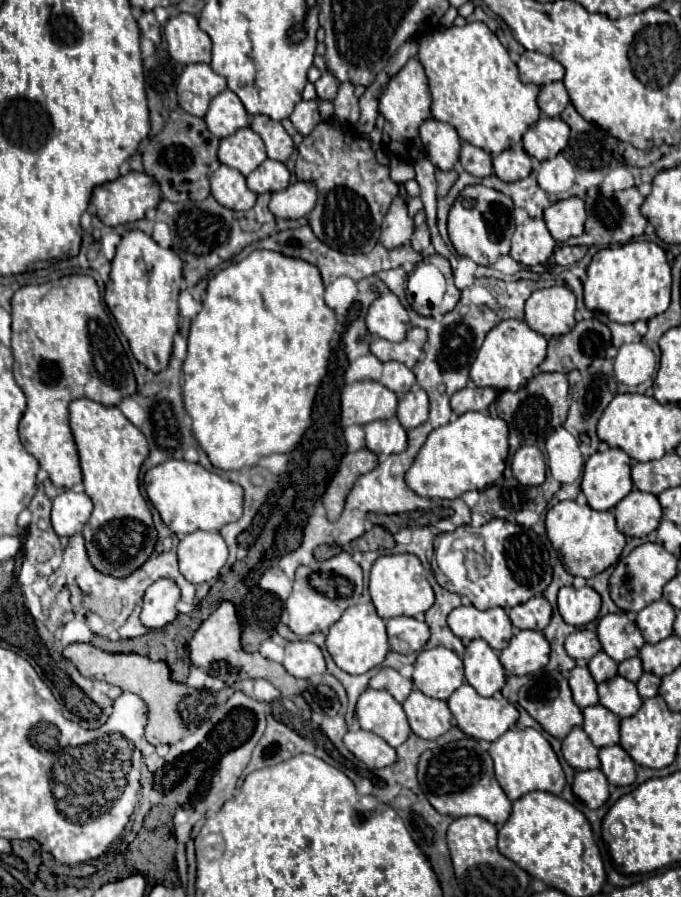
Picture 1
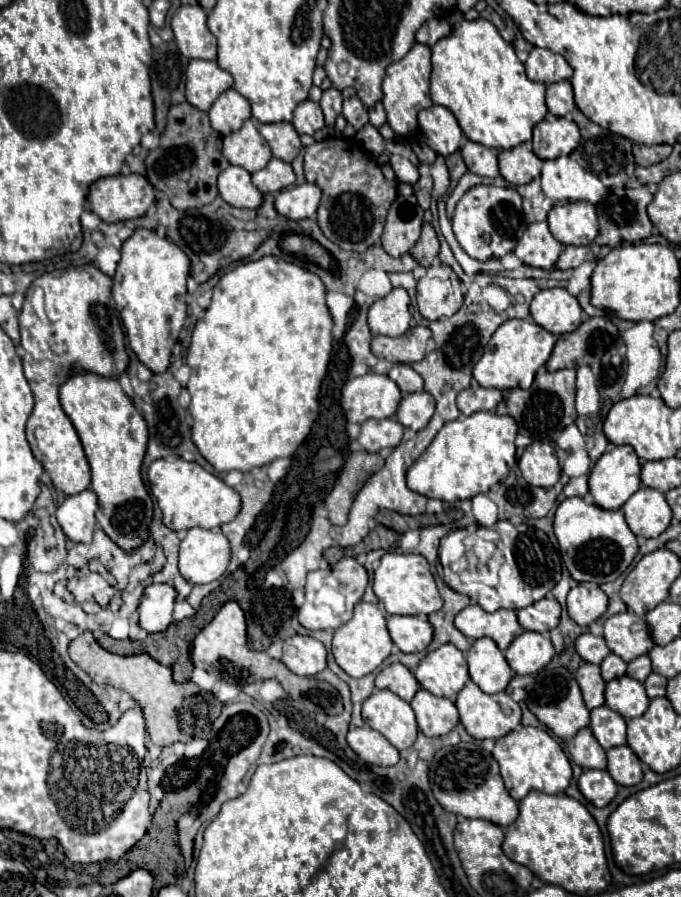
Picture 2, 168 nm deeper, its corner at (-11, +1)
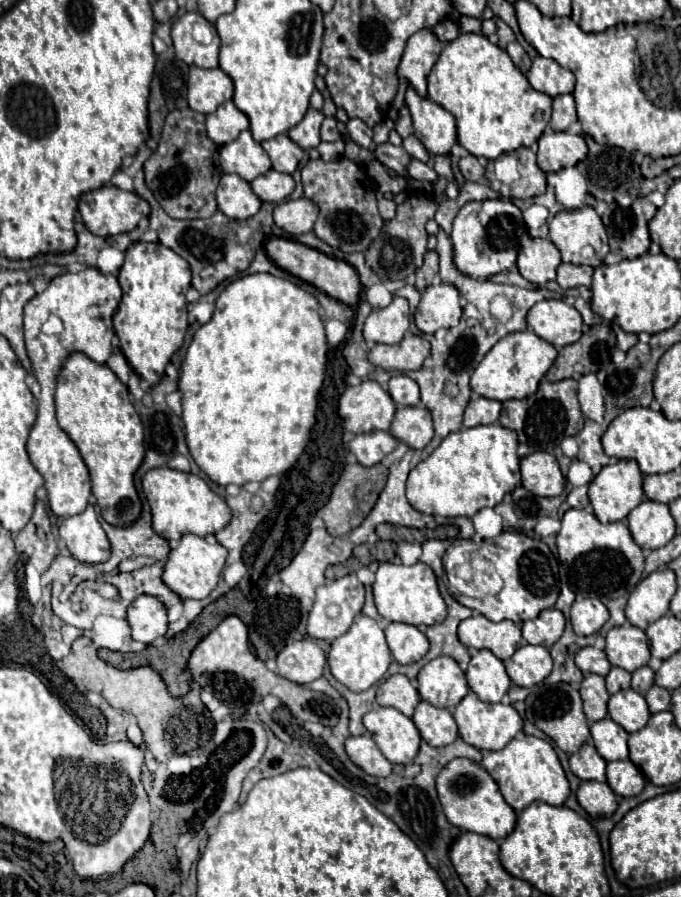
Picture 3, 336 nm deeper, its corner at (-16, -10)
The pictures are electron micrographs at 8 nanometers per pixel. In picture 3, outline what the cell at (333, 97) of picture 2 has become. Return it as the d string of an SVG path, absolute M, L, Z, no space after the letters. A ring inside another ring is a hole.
M332 117L324 119L322 131L320 131L320 139L322 141L338 141L340 139L340 133L336 129L336 119L332 119Z

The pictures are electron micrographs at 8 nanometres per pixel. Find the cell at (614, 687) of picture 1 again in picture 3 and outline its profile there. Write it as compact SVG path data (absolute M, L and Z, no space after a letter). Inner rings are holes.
M626 689L610 697L608 717L620 727L624 727L628 733L634 733L648 723L650 711L648 711L646 699L640 693Z

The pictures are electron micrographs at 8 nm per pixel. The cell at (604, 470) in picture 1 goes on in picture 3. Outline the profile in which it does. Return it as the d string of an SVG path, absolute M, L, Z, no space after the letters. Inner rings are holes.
M620 459L602 467L590 483L588 497L600 523L622 521L644 497L638 463Z

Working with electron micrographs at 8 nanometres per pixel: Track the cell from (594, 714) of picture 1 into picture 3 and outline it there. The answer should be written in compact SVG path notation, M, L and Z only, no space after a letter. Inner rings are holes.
M604 717L596 723L590 725L590 735L592 743L598 751L598 755L604 761L618 761L618 759L628 759L628 733L616 725L610 717Z

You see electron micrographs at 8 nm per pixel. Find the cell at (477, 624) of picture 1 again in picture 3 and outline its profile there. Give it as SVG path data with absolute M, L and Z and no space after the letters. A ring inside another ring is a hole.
M475 613L458 625L458 639L468 649L490 649L498 659L506 661L518 647L524 645L522 631L512 621L494 623Z

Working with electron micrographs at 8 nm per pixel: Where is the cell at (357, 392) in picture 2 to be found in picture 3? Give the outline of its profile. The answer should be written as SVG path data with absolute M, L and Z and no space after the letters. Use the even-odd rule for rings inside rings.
M350 369L346 389L338 401L338 415L342 417L346 431L388 431L388 423L392 423L396 405L392 403L392 397L386 390L371 379L372 375L373 373L370 373L368 377L358 377ZM354 377L358 379L358 383L354 381Z

